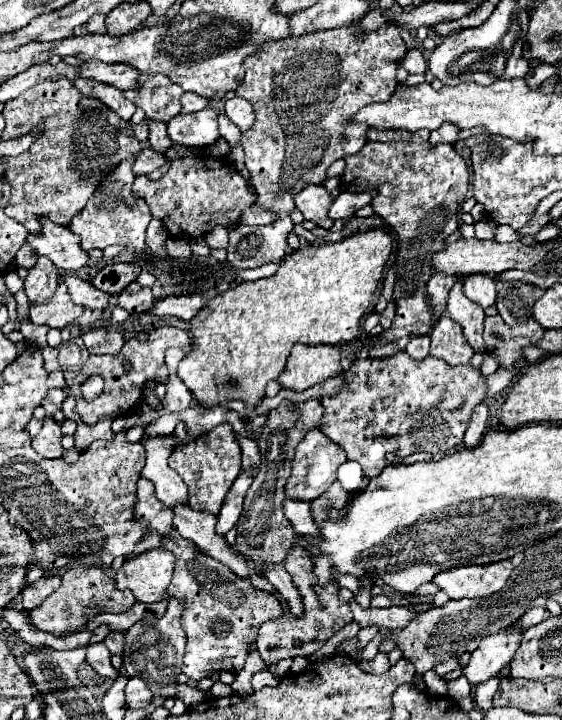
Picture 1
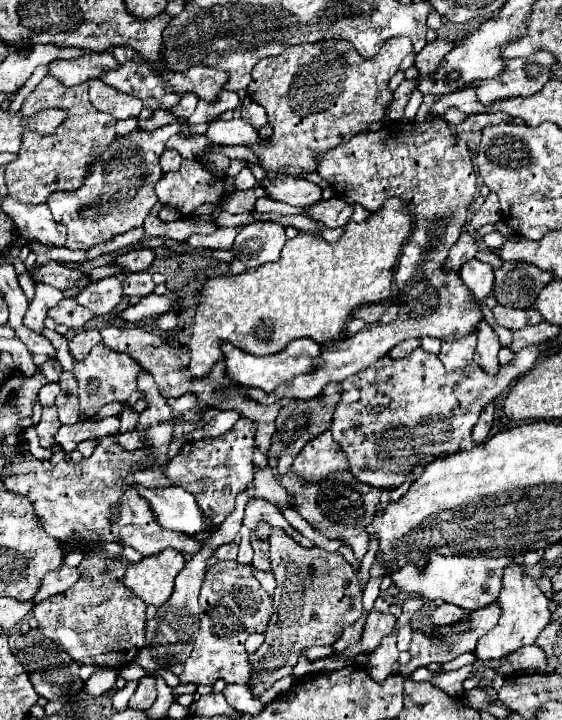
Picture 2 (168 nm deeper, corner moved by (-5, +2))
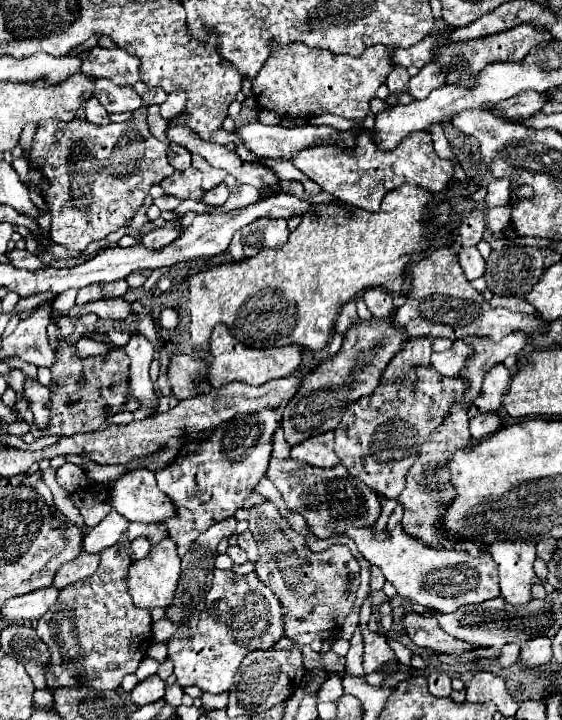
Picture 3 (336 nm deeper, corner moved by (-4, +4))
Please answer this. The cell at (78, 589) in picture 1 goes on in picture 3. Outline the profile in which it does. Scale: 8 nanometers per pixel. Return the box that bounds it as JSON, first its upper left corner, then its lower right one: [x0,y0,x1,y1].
[37,546,151,690]

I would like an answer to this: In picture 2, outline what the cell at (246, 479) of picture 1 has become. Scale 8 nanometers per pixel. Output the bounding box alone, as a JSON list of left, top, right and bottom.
[134,490,248,676]

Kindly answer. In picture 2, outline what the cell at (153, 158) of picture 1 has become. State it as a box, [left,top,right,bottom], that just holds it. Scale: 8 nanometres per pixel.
[160,150,182,172]

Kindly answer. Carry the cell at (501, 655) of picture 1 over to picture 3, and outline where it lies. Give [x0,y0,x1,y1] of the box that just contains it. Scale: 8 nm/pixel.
[489,542,537,606]

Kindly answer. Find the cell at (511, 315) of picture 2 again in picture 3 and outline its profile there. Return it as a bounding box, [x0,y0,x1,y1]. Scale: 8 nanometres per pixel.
[489,296,535,314]

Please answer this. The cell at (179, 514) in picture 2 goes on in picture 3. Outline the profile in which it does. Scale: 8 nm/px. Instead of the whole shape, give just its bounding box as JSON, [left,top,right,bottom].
[109,470,175,522]

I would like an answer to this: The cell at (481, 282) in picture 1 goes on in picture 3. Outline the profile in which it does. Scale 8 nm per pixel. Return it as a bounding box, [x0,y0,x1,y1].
[457,248,485,280]

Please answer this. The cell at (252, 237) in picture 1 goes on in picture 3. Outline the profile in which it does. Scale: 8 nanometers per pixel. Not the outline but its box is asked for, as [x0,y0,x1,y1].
[243,220,289,256]

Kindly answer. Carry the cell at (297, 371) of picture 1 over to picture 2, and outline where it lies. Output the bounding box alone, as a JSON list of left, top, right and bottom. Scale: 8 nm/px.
[222,338,322,390]

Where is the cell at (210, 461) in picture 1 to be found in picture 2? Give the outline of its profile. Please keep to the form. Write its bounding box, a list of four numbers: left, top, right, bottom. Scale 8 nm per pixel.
[166,418,256,526]

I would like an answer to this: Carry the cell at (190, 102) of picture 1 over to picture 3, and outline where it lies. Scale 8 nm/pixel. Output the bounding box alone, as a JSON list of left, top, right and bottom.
[161,90,185,120]

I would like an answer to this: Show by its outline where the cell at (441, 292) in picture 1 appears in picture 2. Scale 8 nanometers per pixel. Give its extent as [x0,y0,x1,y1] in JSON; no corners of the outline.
[444,232,476,272]

